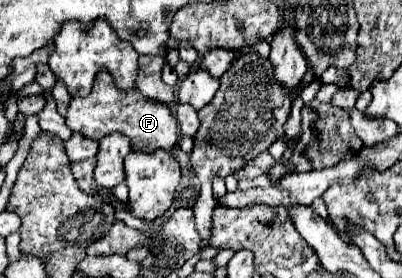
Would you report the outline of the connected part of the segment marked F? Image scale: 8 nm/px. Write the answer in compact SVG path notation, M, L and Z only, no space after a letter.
M107 69L99 71L93 89L85 99L71 99L65 123L71 131L77 131L93 141L101 141L111 133L123 133L131 139L131 147L137 151L171 151L179 139L177 119L165 105L153 103L153 99L143 97L137 89L131 89L127 93L119 91Z

